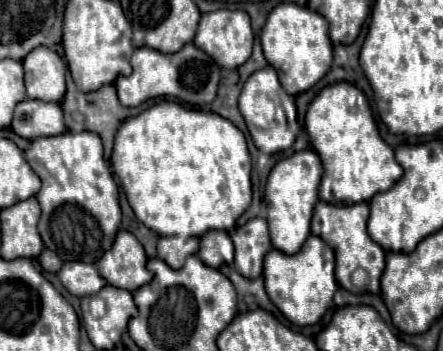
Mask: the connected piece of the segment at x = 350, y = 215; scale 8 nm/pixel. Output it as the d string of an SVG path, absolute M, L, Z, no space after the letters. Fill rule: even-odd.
M318 202L314 208L314 216L312 216L312 234L320 236L322 240L326 240L326 244L330 244L330 248L334 248L336 254L336 280L338 284L348 290L348 292L372 292L378 294L380 292L380 276L384 272L384 250L380 250L380 246L368 236L366 232L366 222L370 216L370 208L366 202L360 204L352 204L352 206L336 206L336 204L328 204L328 202ZM356 268L362 268L368 272L368 286L364 288L356 288L352 284L352 274Z

